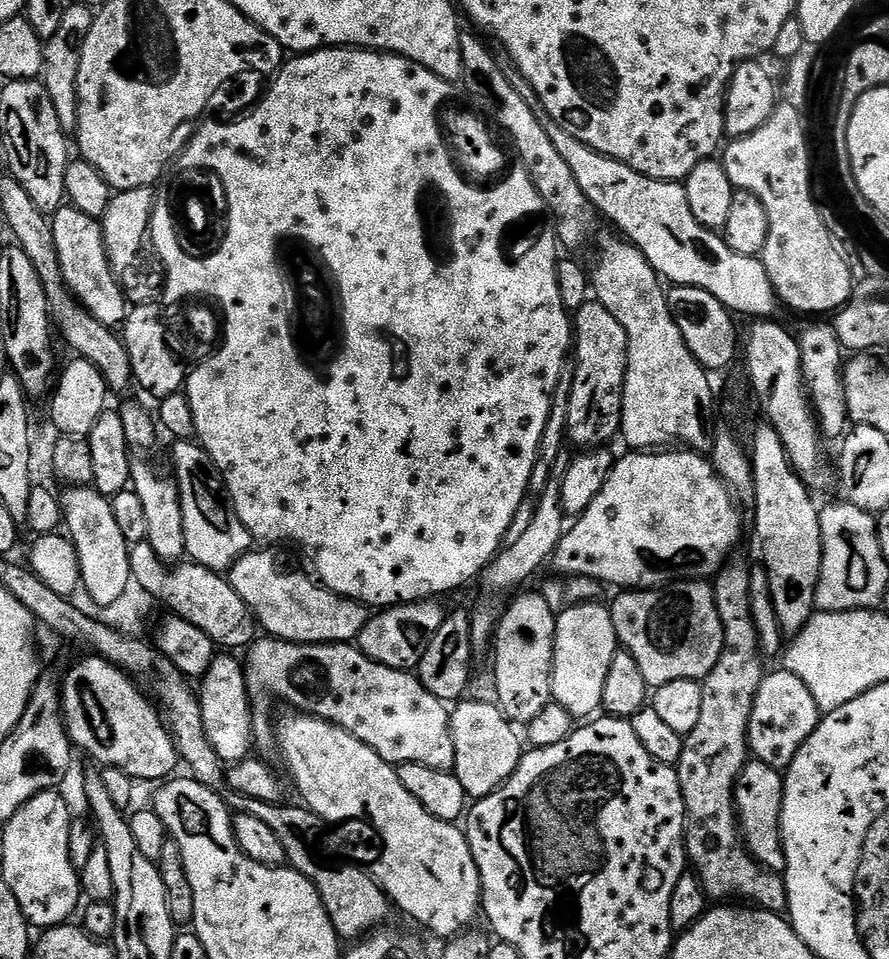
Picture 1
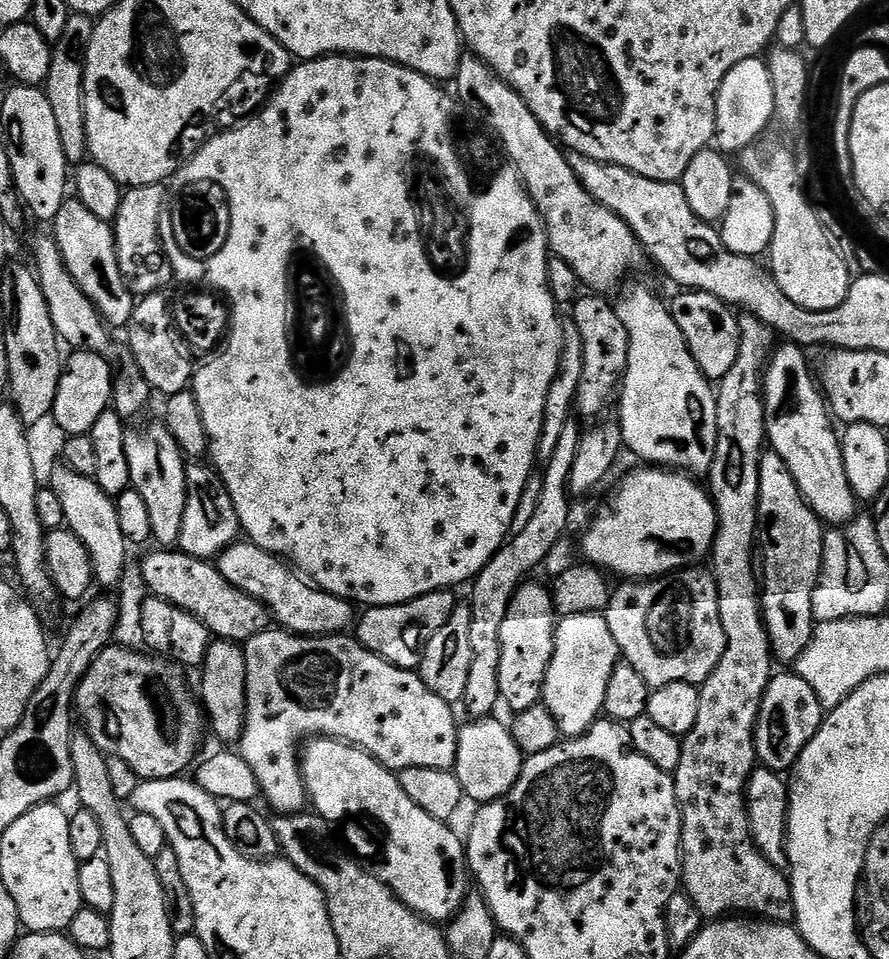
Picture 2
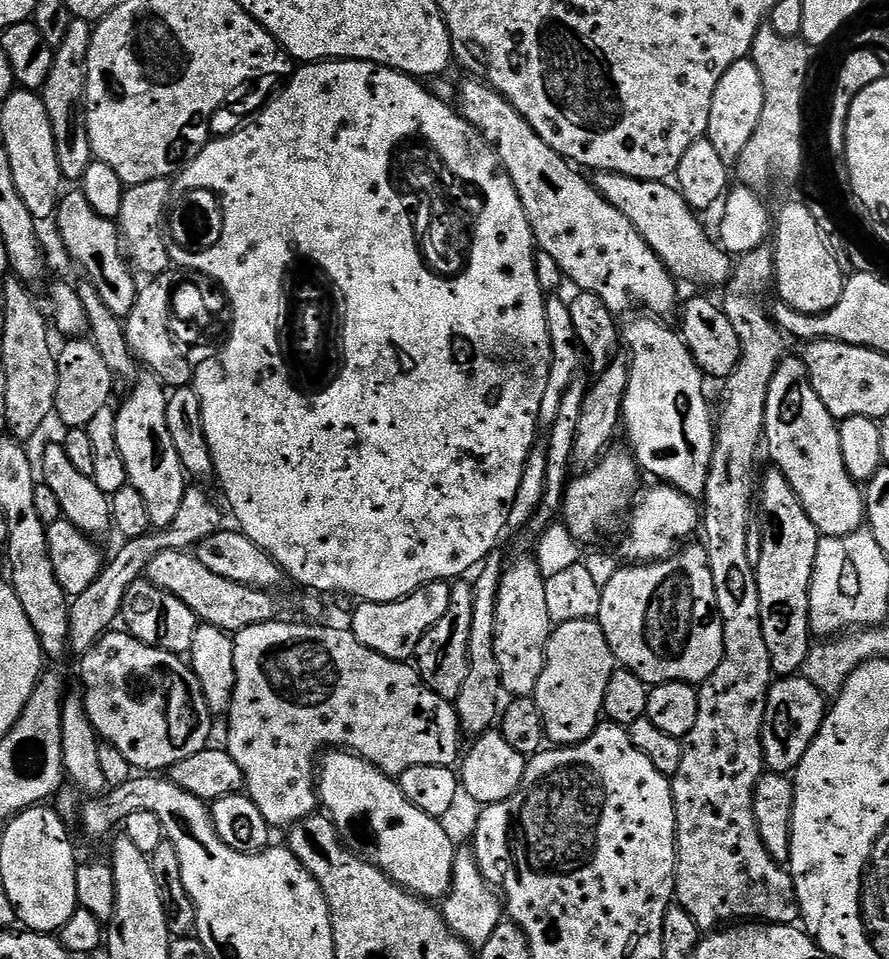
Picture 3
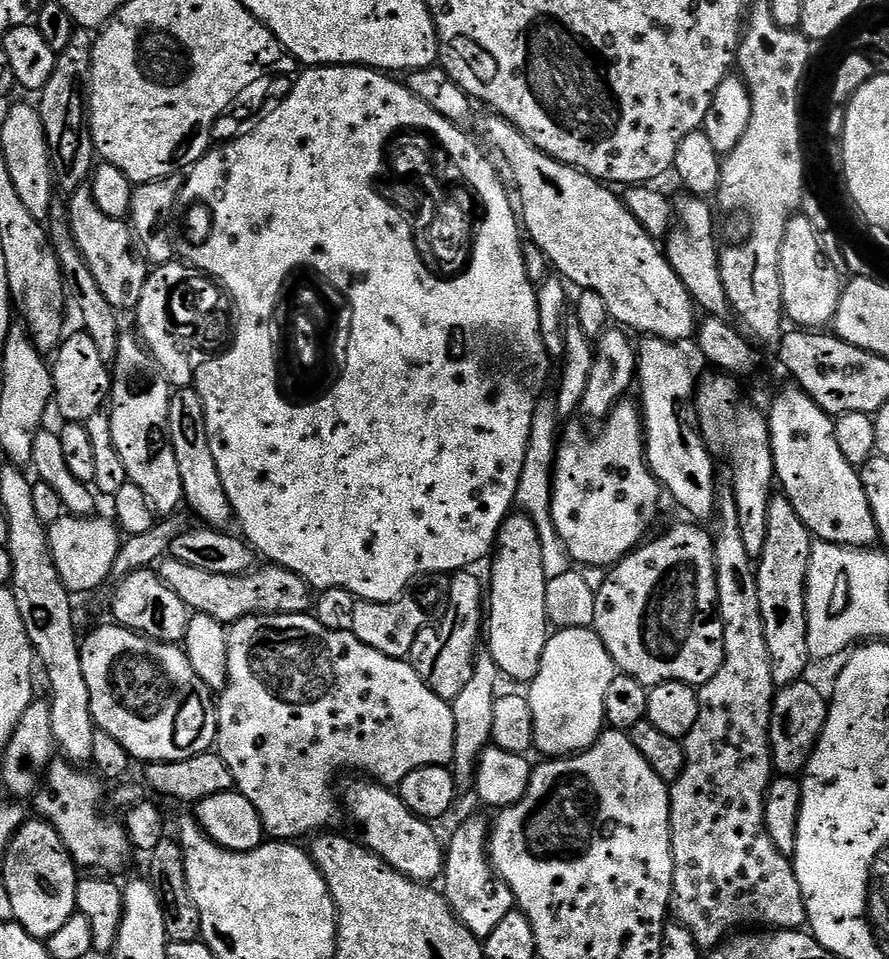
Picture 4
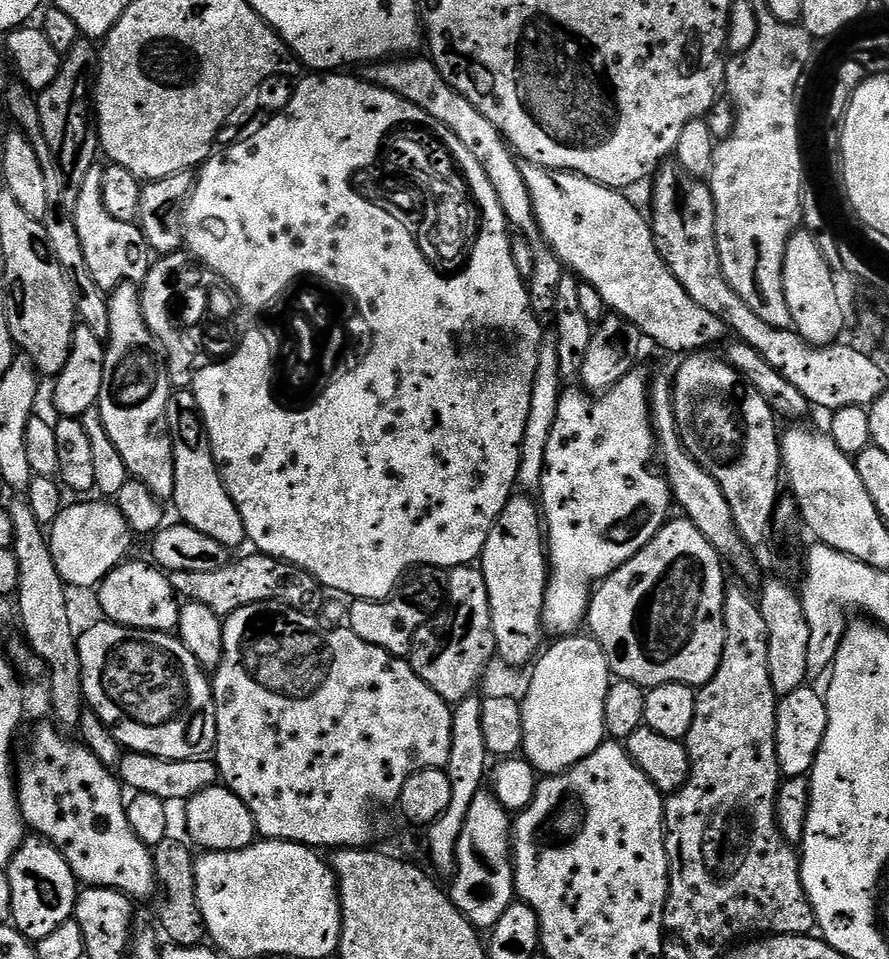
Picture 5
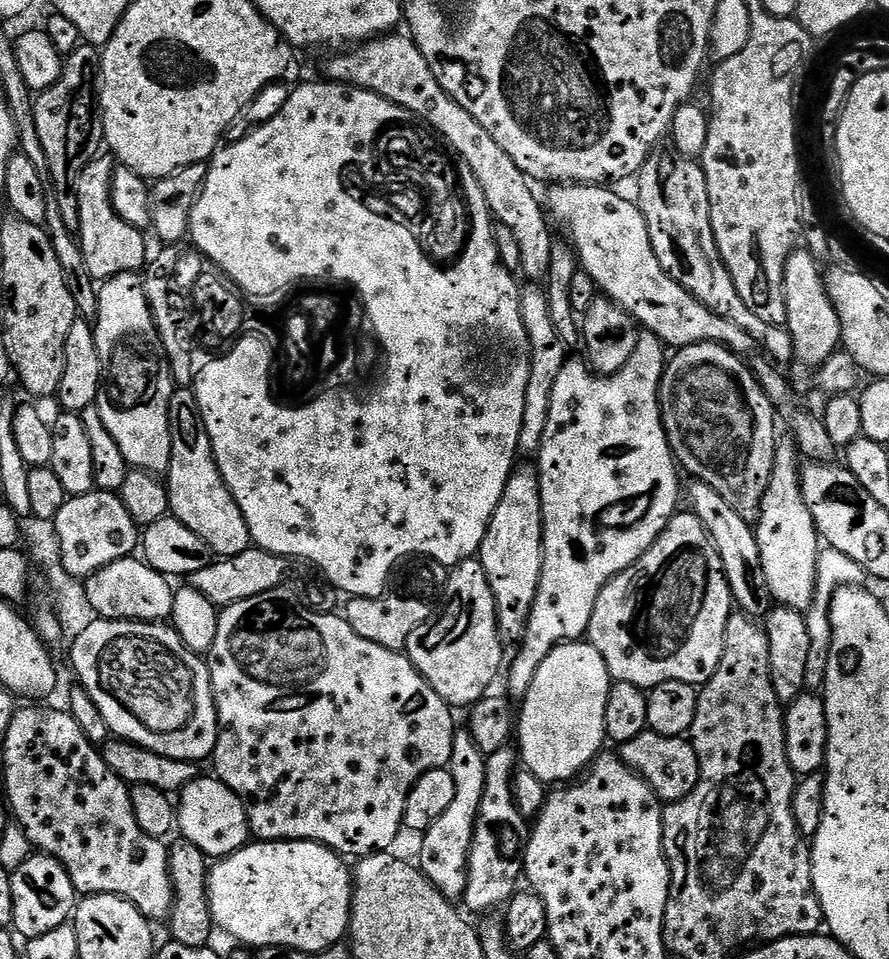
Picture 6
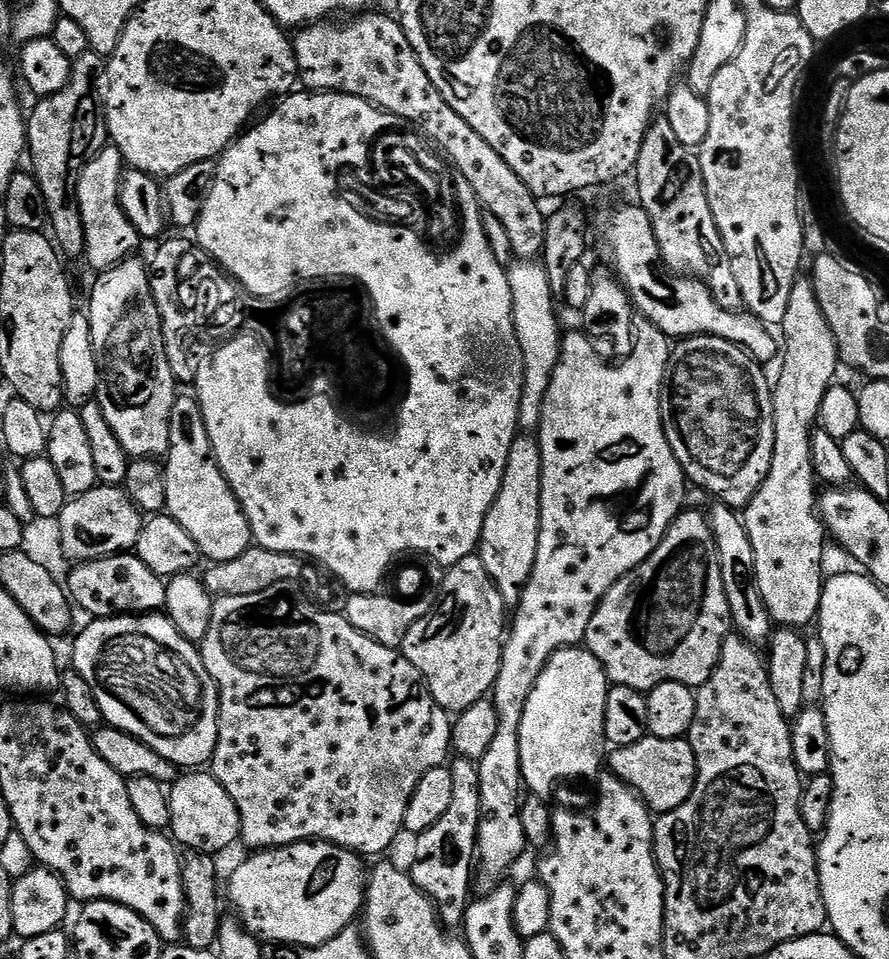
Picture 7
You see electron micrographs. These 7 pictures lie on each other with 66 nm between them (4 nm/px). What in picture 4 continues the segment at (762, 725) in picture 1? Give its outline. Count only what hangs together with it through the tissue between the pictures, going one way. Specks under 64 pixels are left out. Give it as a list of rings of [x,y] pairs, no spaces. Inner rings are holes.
[[[801,678],[794,684],[788,684],[779,689],[772,698],[772,717],[770,718],[770,730],[768,731],[768,744],[772,748],[772,766],[779,775],[795,777],[803,773],[804,765],[812,756],[812,750],[816,746],[816,739],[824,728],[828,717],[829,701],[812,684],[807,684],[807,679]]]

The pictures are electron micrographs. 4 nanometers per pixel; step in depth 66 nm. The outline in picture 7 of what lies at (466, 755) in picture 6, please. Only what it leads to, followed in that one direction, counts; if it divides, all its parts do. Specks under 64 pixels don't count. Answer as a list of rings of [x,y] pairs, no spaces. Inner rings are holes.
[[[456,758],[450,764],[454,778],[454,794],[446,814],[434,822],[425,832],[419,833],[416,840],[416,857],[412,860],[410,875],[412,881],[426,893],[436,905],[441,921],[445,925],[463,925],[464,915],[470,903],[468,891],[474,882],[474,861],[476,854],[476,835],[480,821],[480,787],[478,786],[478,767],[473,761]]]

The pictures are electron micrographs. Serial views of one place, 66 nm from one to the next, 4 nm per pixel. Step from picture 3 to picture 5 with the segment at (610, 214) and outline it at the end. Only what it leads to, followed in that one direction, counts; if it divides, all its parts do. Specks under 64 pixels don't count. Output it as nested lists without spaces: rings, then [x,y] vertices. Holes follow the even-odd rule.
[[[525,163],[520,173],[522,178],[526,178],[526,190],[530,190],[532,213],[536,216],[543,243],[551,248],[565,269],[571,270],[583,283],[594,286],[594,290],[602,294],[605,309],[623,318],[631,327],[633,324],[641,328],[658,347],[668,352],[691,354],[707,349],[711,340],[726,336],[726,329],[719,318],[710,314],[710,310],[702,310],[702,306],[698,306],[698,302],[686,294],[674,274],[670,274],[666,262],[656,252],[656,240],[652,236],[649,217],[645,213],[643,216],[624,197],[627,195],[623,191],[608,188],[575,172],[559,172],[537,164]]]

